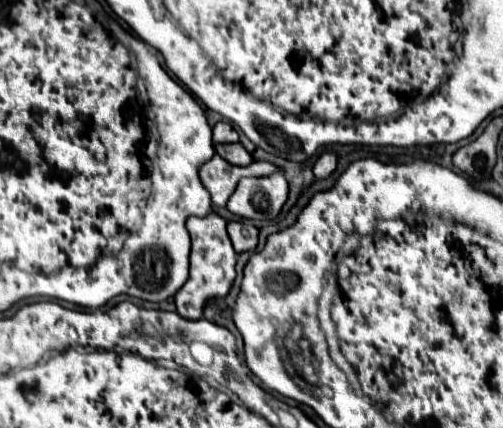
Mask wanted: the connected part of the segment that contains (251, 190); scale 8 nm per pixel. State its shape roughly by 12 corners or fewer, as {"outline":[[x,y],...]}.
{"outline":[[282,172],[242,178],[226,208],[250,220],[278,216],[288,198]]}

